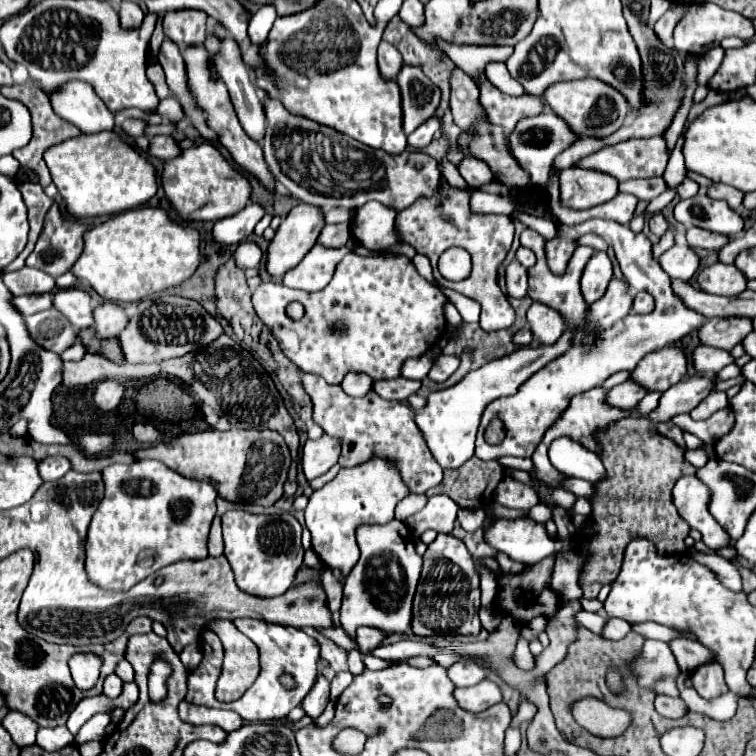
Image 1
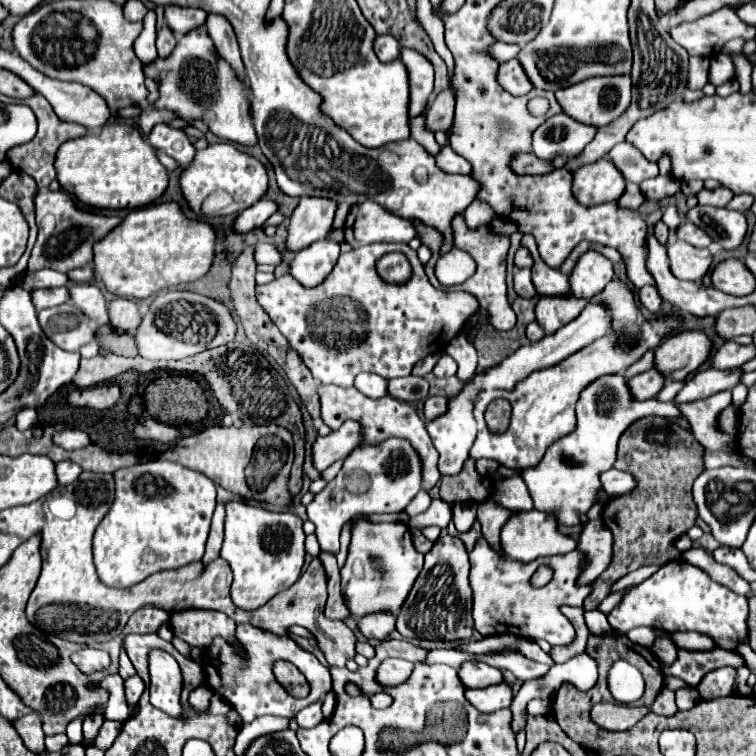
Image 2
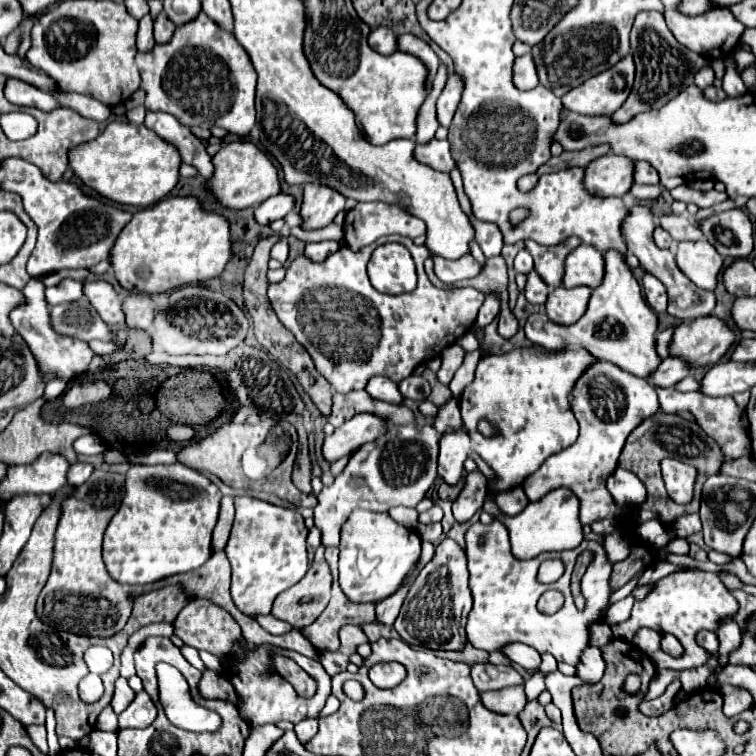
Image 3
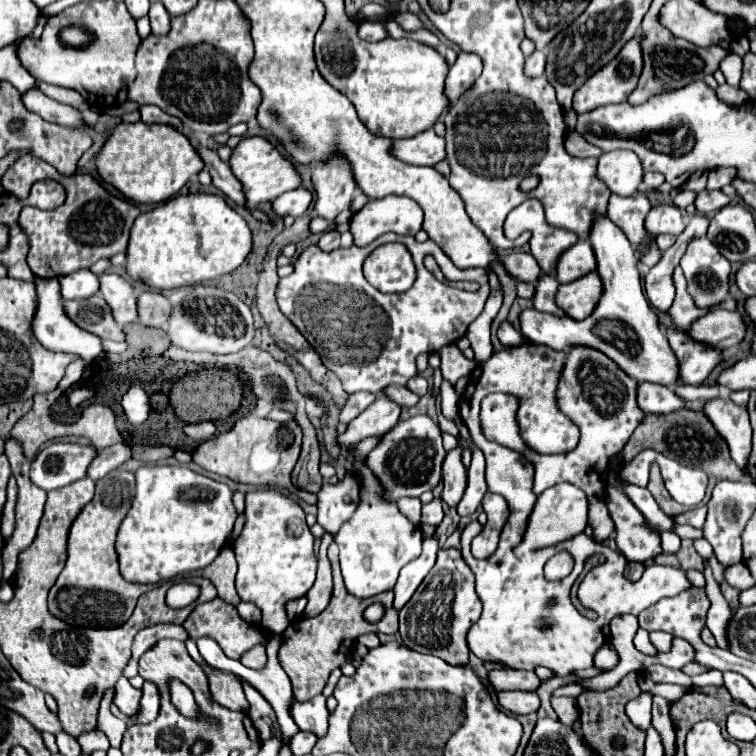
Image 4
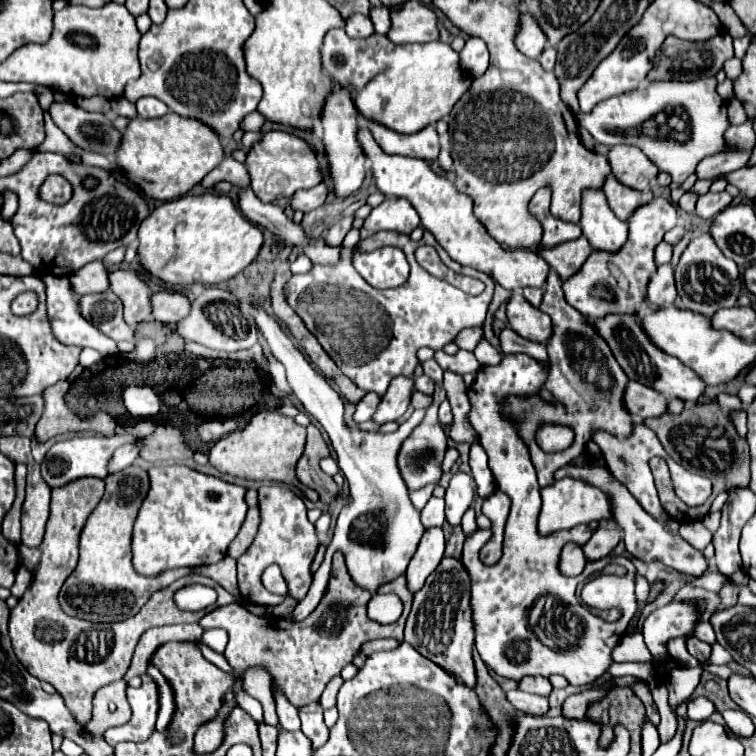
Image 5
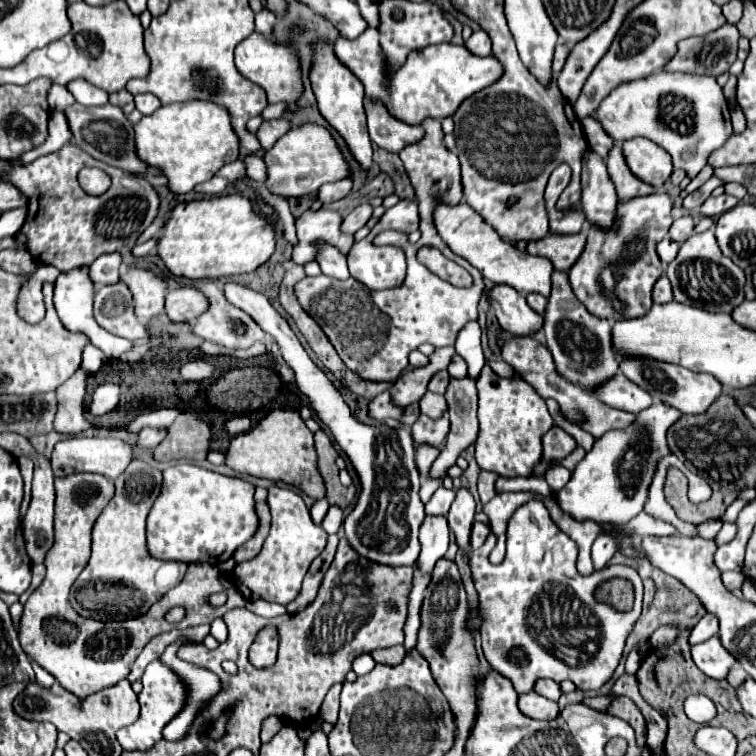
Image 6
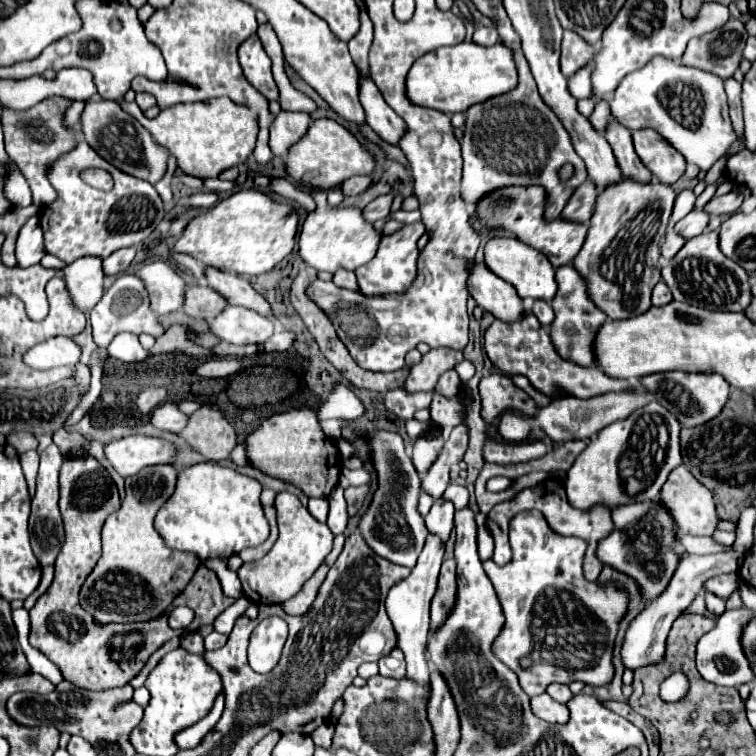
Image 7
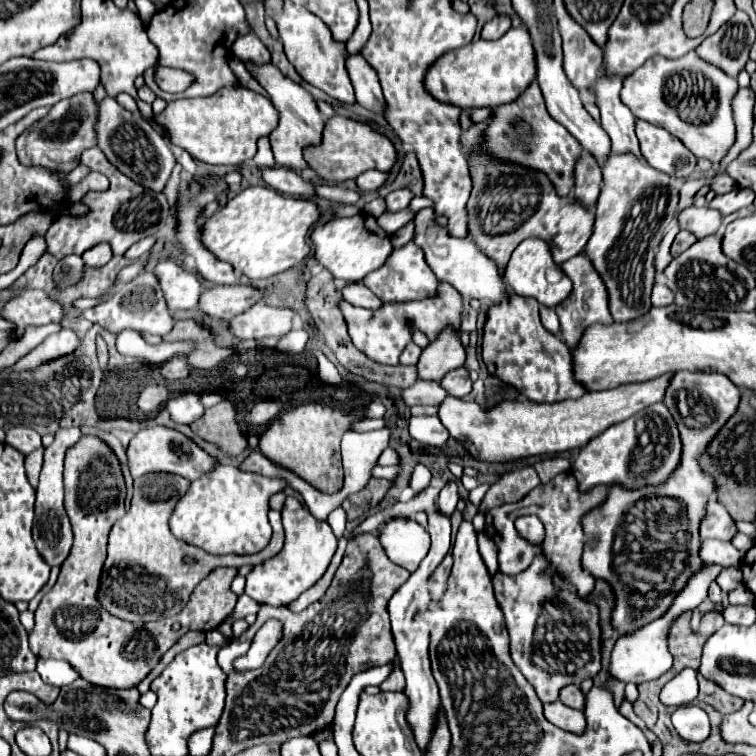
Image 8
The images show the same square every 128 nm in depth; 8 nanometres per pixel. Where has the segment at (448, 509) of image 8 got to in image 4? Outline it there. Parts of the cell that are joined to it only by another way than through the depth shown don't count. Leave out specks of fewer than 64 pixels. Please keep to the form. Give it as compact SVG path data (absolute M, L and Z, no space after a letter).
M424 538L422 554L400 570L398 582L394 586L394 608L396 610L400 610L410 600L410 596L416 592L424 576L430 572L430 568L436 562L436 552L438 552L436 538Z

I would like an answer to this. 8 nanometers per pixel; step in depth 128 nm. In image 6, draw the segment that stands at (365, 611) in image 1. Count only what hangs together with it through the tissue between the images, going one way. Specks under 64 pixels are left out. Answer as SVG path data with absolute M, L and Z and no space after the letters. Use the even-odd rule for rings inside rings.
M230 282L224 286L224 296L228 298L228 302L250 314L256 324L274 338L284 362L294 370L298 390L310 400L310 406L316 412L318 420L328 426L334 442L340 446L340 450L346 454L352 468L356 470L360 480L360 492L354 508L342 524L348 544L356 550L356 554L376 564L412 566L420 552L418 530L424 522L424 504L418 496L420 474L414 464L414 440L410 430L390 430L386 426L360 424L356 418L352 418L350 408L338 388L332 384L326 372L310 360L288 322L272 308L270 300L264 294ZM384 466L394 466L394 474L388 474Z

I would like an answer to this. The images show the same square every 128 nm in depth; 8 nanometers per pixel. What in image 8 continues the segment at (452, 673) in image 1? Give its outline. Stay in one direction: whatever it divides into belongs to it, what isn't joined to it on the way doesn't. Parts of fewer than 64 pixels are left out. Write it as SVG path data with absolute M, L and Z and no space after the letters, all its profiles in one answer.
M564 686L564 690L560 690L560 698L558 698L562 704L570 706L570 708L576 708L576 710L582 710L584 708L584 694L580 692L578 686Z

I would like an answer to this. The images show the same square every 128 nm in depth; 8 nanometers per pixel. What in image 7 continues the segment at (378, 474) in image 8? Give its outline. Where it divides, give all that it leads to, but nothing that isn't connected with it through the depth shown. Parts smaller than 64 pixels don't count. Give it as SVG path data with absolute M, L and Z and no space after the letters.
M342 468L338 485L346 489L350 486L359 486L367 484L370 480L370 474L365 469L350 470Z

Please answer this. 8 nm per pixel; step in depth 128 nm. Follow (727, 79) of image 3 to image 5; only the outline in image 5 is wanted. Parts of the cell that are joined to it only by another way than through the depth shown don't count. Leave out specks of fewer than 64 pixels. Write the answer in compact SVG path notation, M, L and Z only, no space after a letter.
M730 58L728 62L724 62L724 72L726 72L726 76L728 76L730 80L738 78L740 72L742 72L742 62L740 62L738 58Z

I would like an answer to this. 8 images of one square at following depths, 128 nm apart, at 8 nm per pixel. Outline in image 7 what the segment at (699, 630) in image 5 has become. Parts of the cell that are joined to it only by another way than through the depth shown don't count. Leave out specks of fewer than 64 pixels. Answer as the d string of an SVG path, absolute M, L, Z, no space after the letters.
M707 593L705 597L705 602L707 609L714 614L714 616L720 616L724 610L726 610L726 606L724 606L724 602L720 600L720 598L716 598L716 596L712 596L712 594Z

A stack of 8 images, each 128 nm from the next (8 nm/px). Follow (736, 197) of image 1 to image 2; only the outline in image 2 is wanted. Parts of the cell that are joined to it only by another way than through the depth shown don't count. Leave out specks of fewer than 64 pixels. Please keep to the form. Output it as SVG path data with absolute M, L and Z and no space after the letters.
M724 186L714 188L714 190L704 188L702 192L698 192L698 202L700 204L710 204L710 206L726 206L732 198L734 198L734 194Z

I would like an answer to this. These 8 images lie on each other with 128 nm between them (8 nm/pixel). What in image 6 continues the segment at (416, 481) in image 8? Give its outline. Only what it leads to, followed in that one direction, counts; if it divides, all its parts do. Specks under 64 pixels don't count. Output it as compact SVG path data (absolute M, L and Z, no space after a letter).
M420 414L416 422L412 425L411 432L416 444L428 442L428 444L440 446L446 440L448 428L450 428L448 414L444 414L440 418L428 418L428 416Z

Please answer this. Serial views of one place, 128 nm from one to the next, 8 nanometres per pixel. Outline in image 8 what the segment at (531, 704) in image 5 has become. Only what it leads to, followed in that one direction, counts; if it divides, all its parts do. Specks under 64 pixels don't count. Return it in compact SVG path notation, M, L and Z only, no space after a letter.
M550 702L544 704L544 716L548 722L552 722L554 726L574 732L574 734L582 734L584 732L584 714L580 710L568 708L562 702Z

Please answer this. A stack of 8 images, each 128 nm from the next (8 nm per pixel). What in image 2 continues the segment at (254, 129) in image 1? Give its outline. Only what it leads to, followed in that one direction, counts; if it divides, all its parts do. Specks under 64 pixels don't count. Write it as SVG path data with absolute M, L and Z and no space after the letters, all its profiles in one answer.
M208 14L206 30L216 46L216 54L220 54L220 58L224 58L232 66L232 70L236 70L236 76L240 78L240 82L246 82L244 64L242 64L238 42L236 42L236 36L234 36L230 22L224 16Z

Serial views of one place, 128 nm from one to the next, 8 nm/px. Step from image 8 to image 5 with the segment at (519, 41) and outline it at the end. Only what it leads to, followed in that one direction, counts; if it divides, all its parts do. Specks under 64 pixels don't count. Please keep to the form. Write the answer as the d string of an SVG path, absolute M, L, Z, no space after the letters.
M332 28L324 36L320 54L324 70L338 86L350 90L358 112L398 134L416 134L424 126L448 116L472 84L470 76L460 72L458 54L446 42L396 46L380 34L354 40L344 28Z

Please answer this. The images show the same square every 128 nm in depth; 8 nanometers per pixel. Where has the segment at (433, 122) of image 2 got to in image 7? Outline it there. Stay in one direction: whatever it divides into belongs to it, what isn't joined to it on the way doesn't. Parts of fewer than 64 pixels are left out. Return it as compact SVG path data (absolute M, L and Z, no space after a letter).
M478 26L472 40L480 46L494 46L498 42L498 32L496 28L484 28L484 26Z

